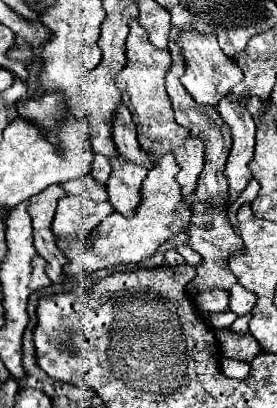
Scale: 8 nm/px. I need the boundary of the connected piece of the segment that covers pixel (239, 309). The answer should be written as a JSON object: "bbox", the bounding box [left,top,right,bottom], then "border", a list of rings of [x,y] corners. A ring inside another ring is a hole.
{"bbox":[230,283,256,315],"border":[[[236,283],[230,289],[230,311],[236,315],[246,315],[254,309],[256,305],[256,295],[248,289],[244,289],[240,283]]]}

